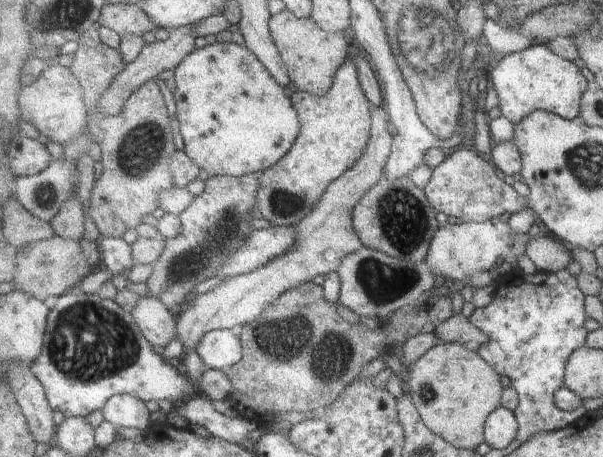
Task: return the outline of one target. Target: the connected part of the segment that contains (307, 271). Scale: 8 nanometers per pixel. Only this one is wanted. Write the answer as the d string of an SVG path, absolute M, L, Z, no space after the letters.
M372 104L371 114L374 123L366 155L359 160L358 164L355 164L353 169L335 180L323 194L323 199L317 204L317 208L309 214L308 218L303 218L301 223L295 226L295 234L297 234L295 246L287 254L269 262L267 266L227 278L205 294L194 295L191 298L192 307L181 315L176 325L180 329L184 353L196 348L198 341L213 330L233 329L240 325L257 322L259 316L281 294L301 284L311 282L315 276L325 277L333 272L339 273L343 260L349 254L359 252L363 248L363 242L353 223L353 208L383 176L383 170L386 170L393 145L393 135L389 132L389 124L392 123L387 110Z

